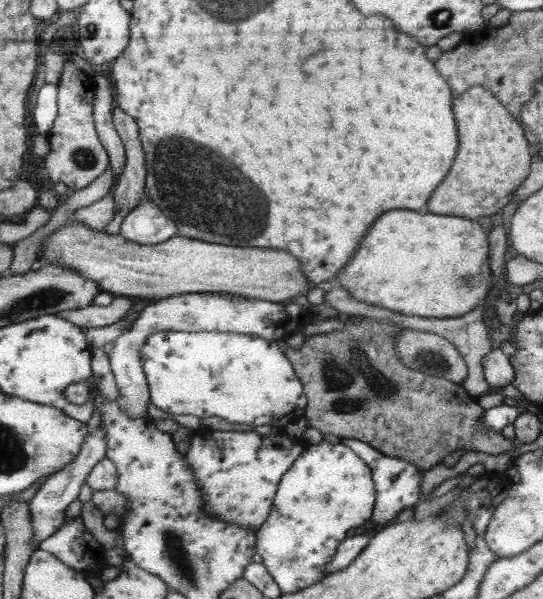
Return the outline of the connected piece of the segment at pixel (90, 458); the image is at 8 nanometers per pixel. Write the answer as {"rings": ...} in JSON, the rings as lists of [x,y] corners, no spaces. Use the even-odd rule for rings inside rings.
{"rings":[[[98,427],[94,432],[88,432],[80,452],[68,465],[65,465],[60,471],[49,476],[34,497],[29,501],[33,538],[30,542],[32,551],[39,548],[41,541],[48,539],[48,536],[56,533],[60,526],[64,524],[64,516],[66,515],[66,508],[72,501],[78,499],[80,495],[80,488],[86,482],[86,478],[91,473],[95,463],[105,458],[106,453],[106,430],[104,427]]]}

